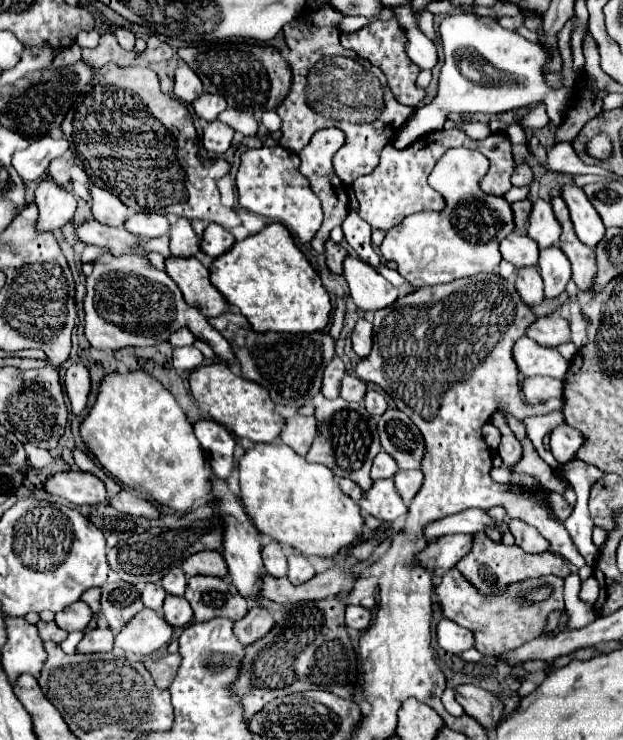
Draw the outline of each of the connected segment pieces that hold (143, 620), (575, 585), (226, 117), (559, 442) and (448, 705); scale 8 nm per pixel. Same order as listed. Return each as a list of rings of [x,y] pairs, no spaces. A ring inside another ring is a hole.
[[[153,609],[139,611],[115,637],[115,647],[125,653],[149,655],[173,639],[173,627]]]
[[[571,573],[565,579],[565,609],[569,615],[567,623],[569,629],[587,627],[597,617],[597,611],[579,599],[579,589],[581,589],[581,579],[577,573]]]
[[[225,109],[221,115],[219,115],[219,121],[229,125],[231,129],[243,133],[243,135],[255,135],[257,133],[257,121],[251,113],[247,111],[237,111],[237,109]]]
[[[567,423],[551,431],[551,453],[561,465],[571,463],[581,445],[583,445],[583,435],[577,429],[569,427]]]
[[[447,687],[447,689],[443,691],[443,705],[445,705],[445,709],[447,709],[451,715],[459,717],[459,715],[463,715],[463,707],[457,703],[455,695],[457,695],[455,689],[453,689],[453,687]]]

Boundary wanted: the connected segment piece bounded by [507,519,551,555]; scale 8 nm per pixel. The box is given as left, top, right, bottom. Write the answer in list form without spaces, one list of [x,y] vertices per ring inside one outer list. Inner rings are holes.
[[[509,519],[509,529],[515,537],[515,543],[525,551],[525,553],[545,553],[551,549],[549,541],[541,537],[541,533],[533,527],[527,527],[525,523],[519,523],[519,519]]]

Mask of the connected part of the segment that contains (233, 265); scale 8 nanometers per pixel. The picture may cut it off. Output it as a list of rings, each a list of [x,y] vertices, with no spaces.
[[[211,223],[211,235],[203,235],[201,251],[217,257],[213,259],[213,265],[209,269],[211,283],[225,295],[229,305],[241,309],[255,331],[315,333],[327,327],[331,315],[329,293],[325,291],[313,265],[297,249],[285,225],[271,223],[261,233],[235,243],[235,247],[233,243],[235,237],[227,229]]]

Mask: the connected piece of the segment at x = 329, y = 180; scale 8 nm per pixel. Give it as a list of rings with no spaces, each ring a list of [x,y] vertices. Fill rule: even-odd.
[[[321,129],[313,135],[313,139],[303,147],[303,151],[299,153],[299,159],[301,159],[301,173],[309,179],[313,191],[319,195],[321,203],[323,203],[323,213],[325,213],[325,219],[323,219],[323,225],[321,229],[315,233],[311,245],[317,253],[323,253],[325,251],[325,241],[329,239],[329,233],[333,227],[341,225],[345,221],[345,217],[349,215],[349,195],[347,195],[347,187],[343,185],[343,181],[335,175],[333,171],[333,155],[339,151],[339,147],[345,143],[345,135],[343,131],[339,129]]]

